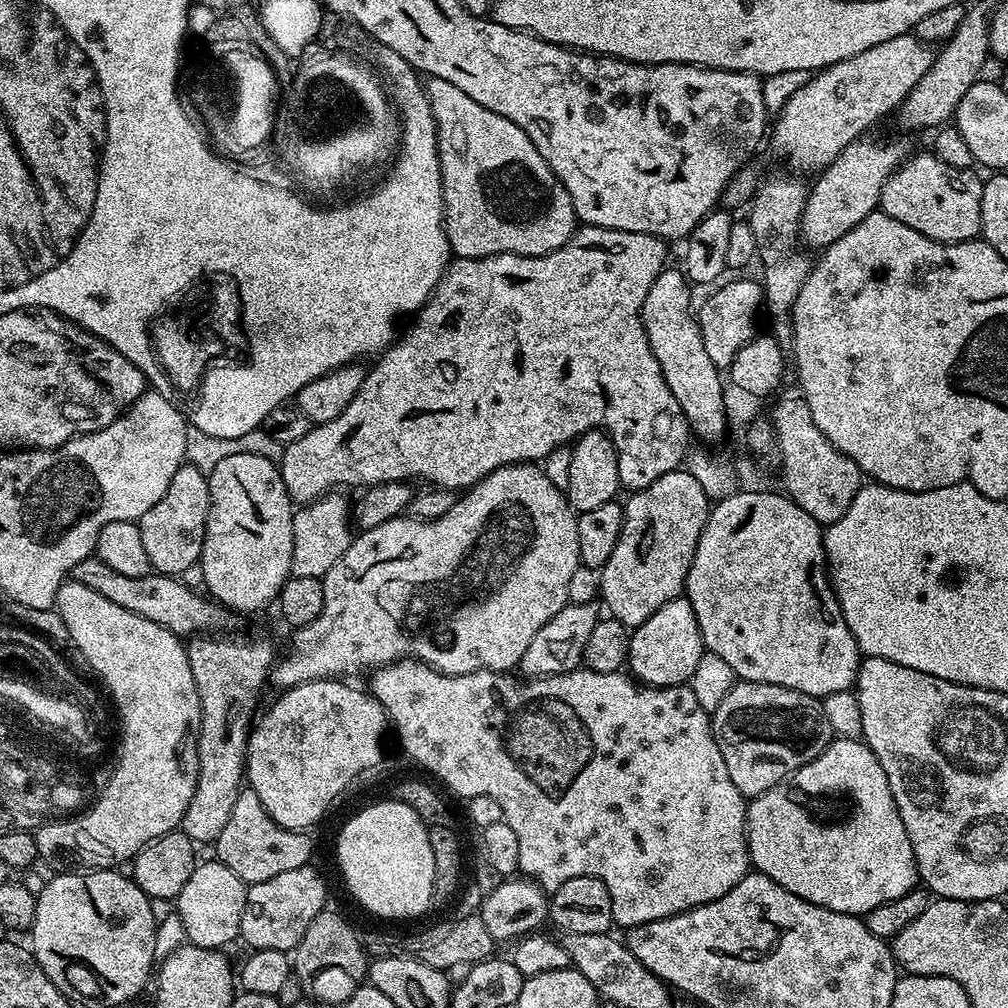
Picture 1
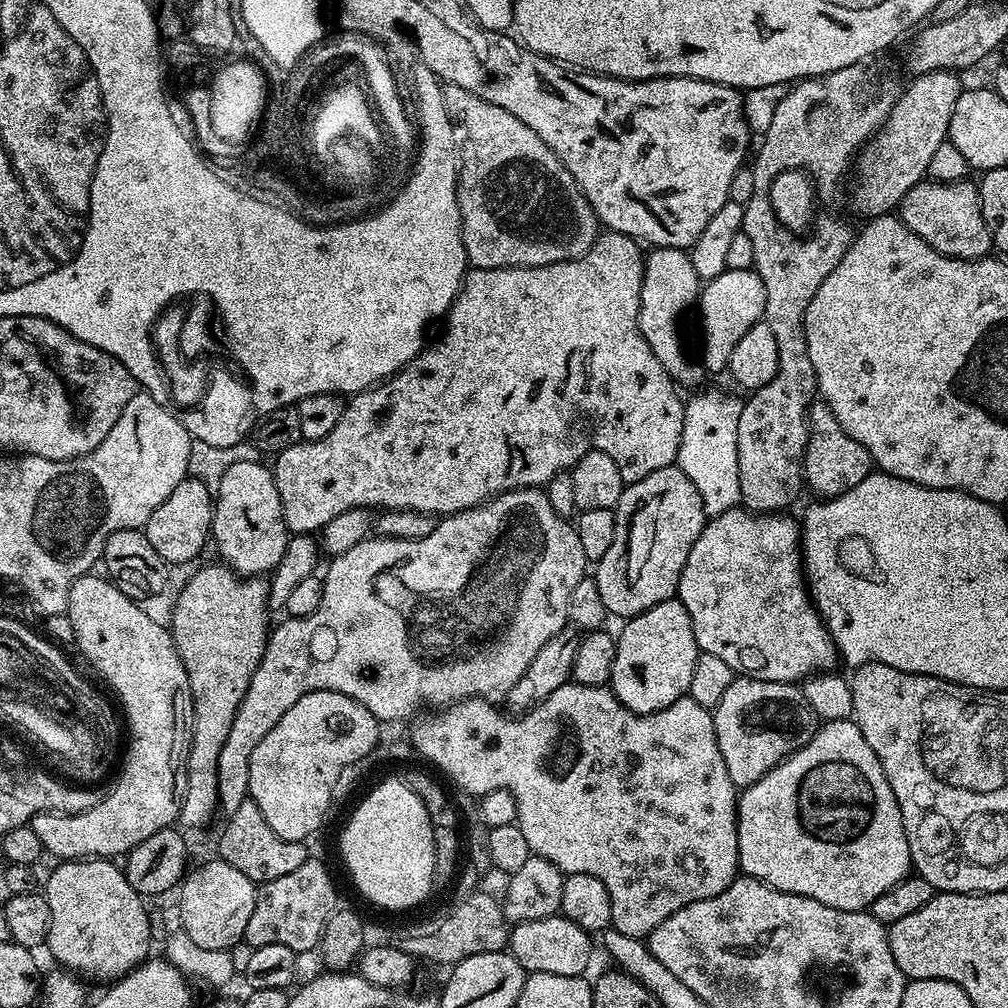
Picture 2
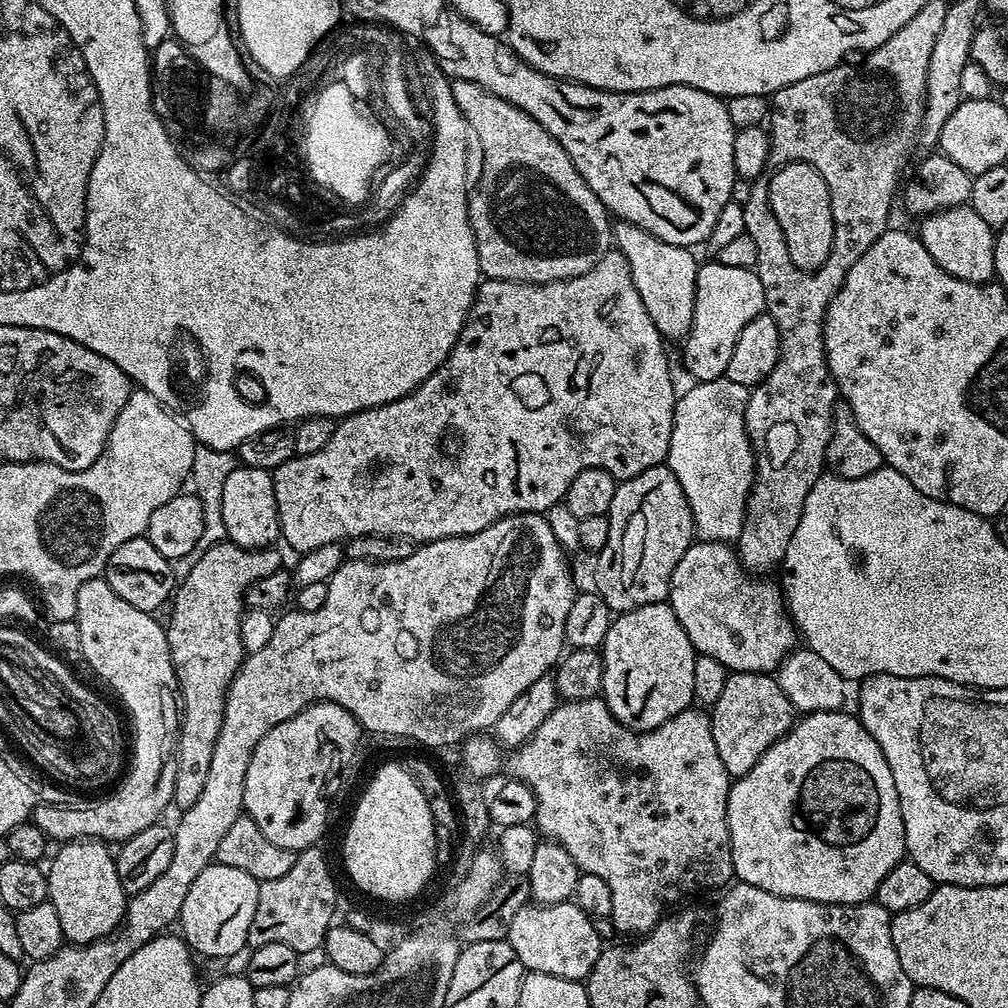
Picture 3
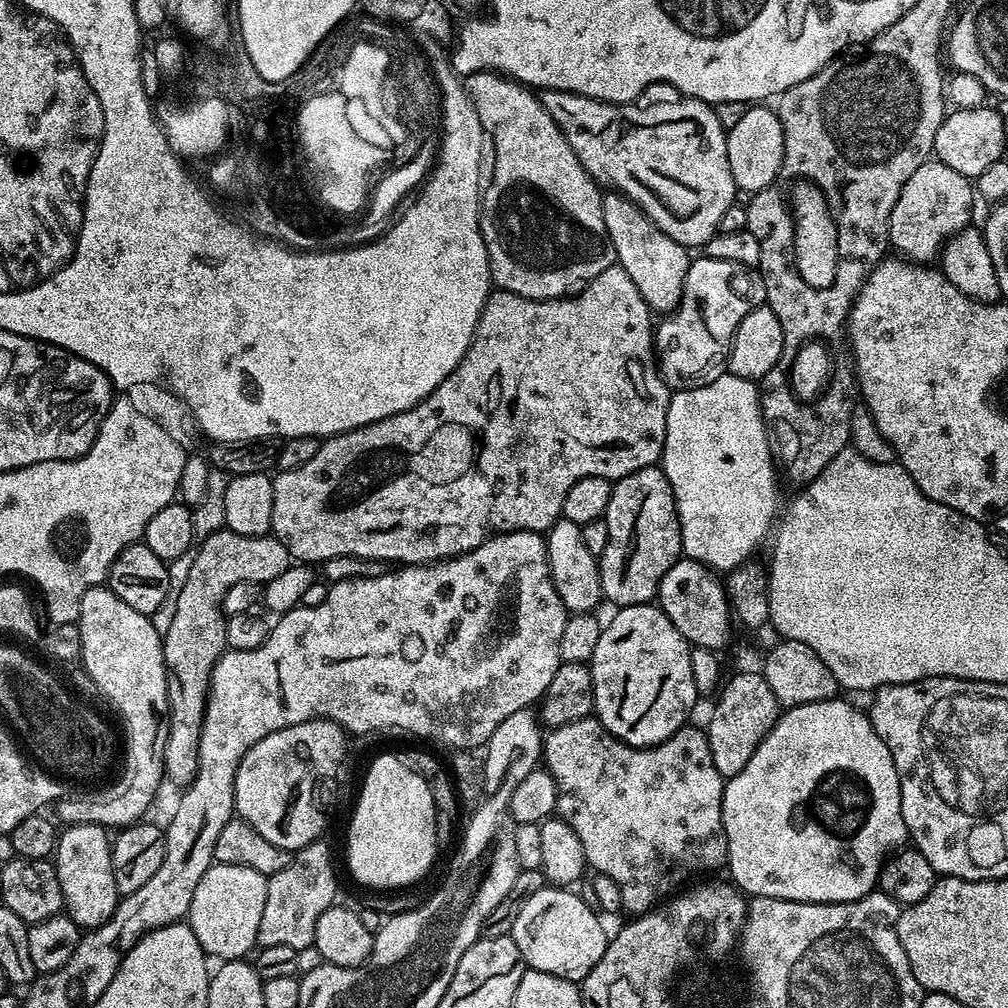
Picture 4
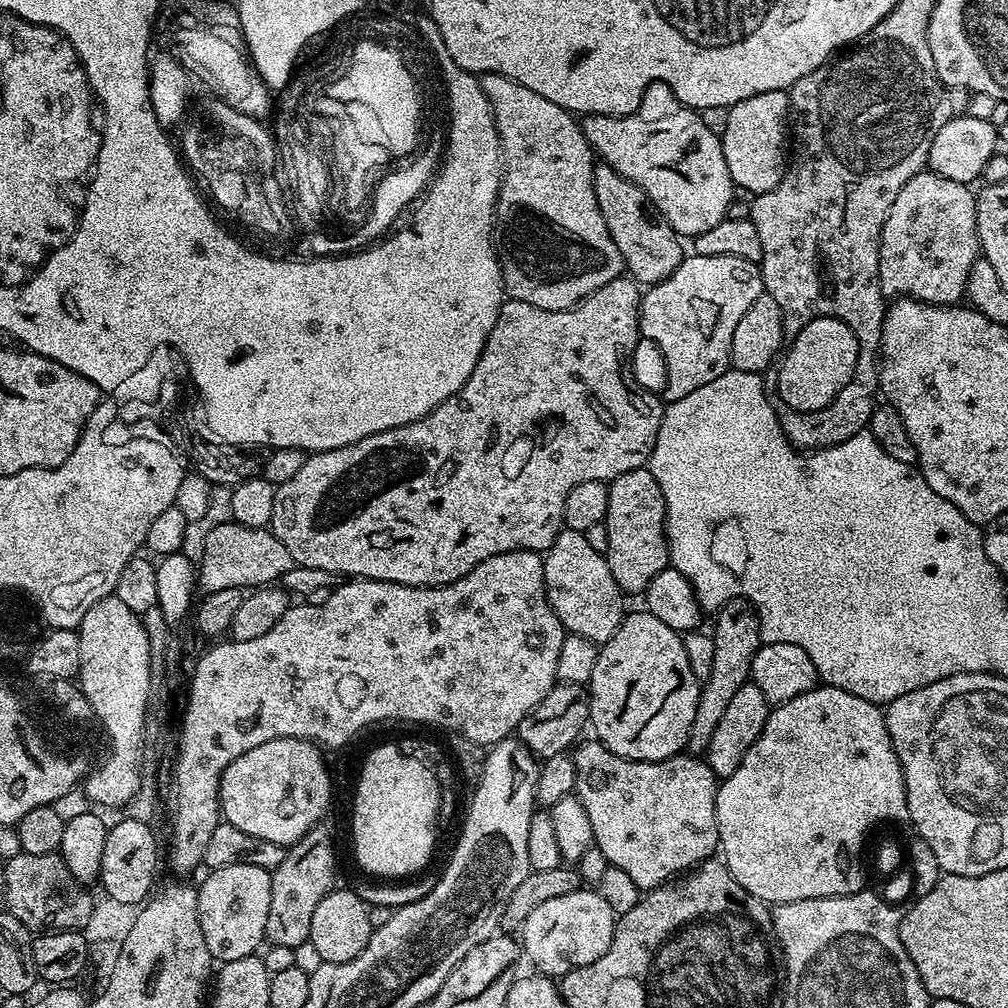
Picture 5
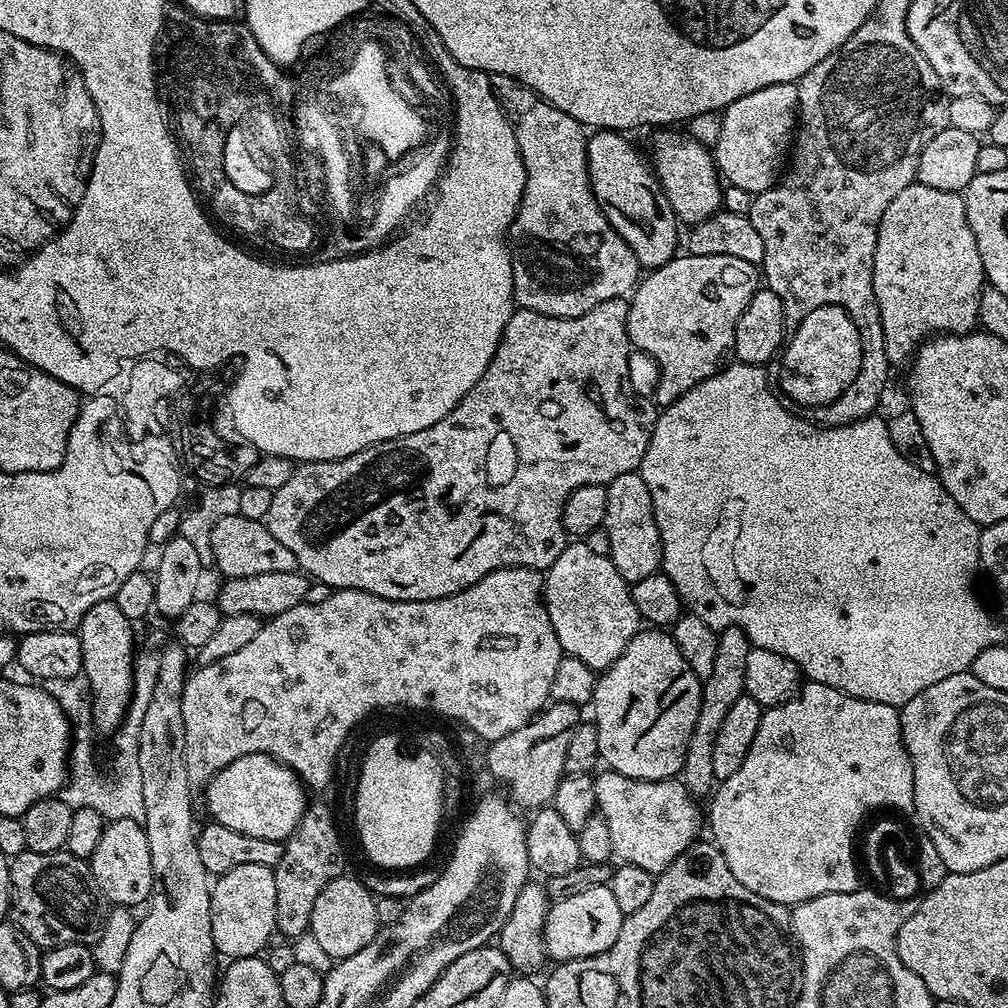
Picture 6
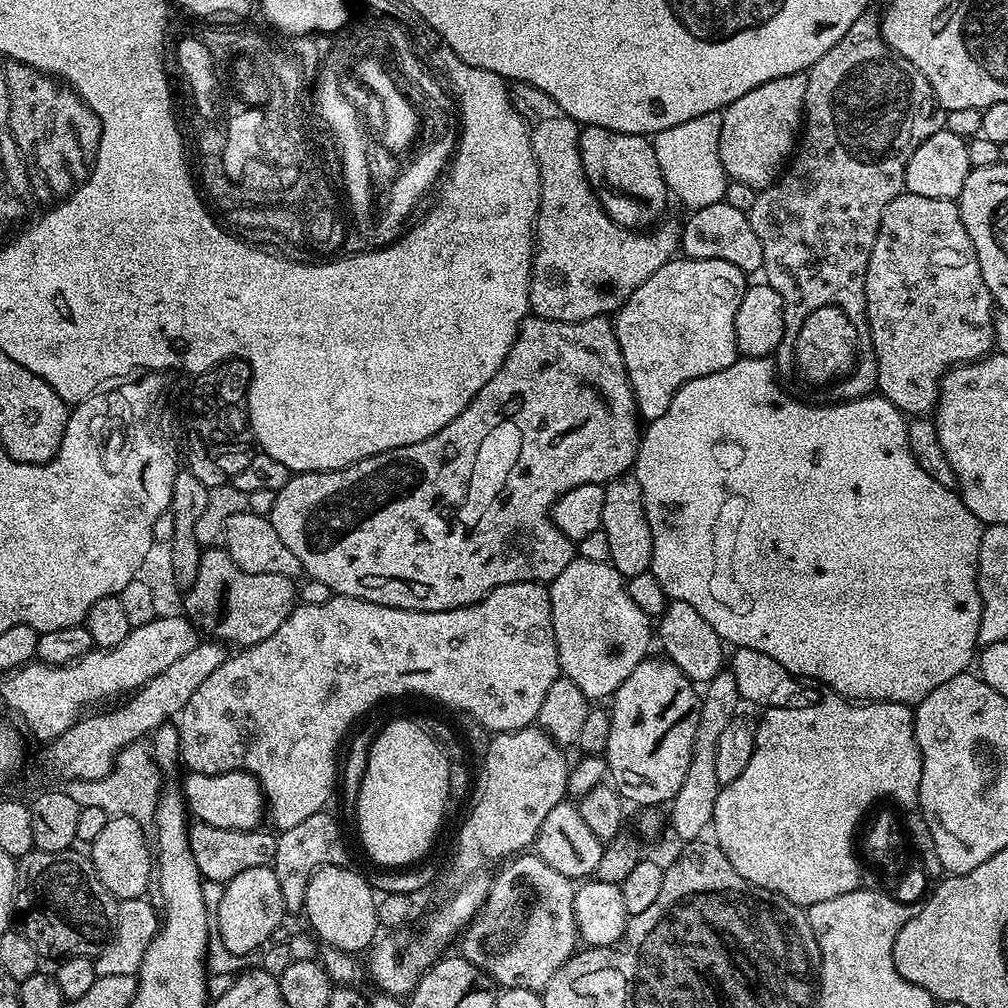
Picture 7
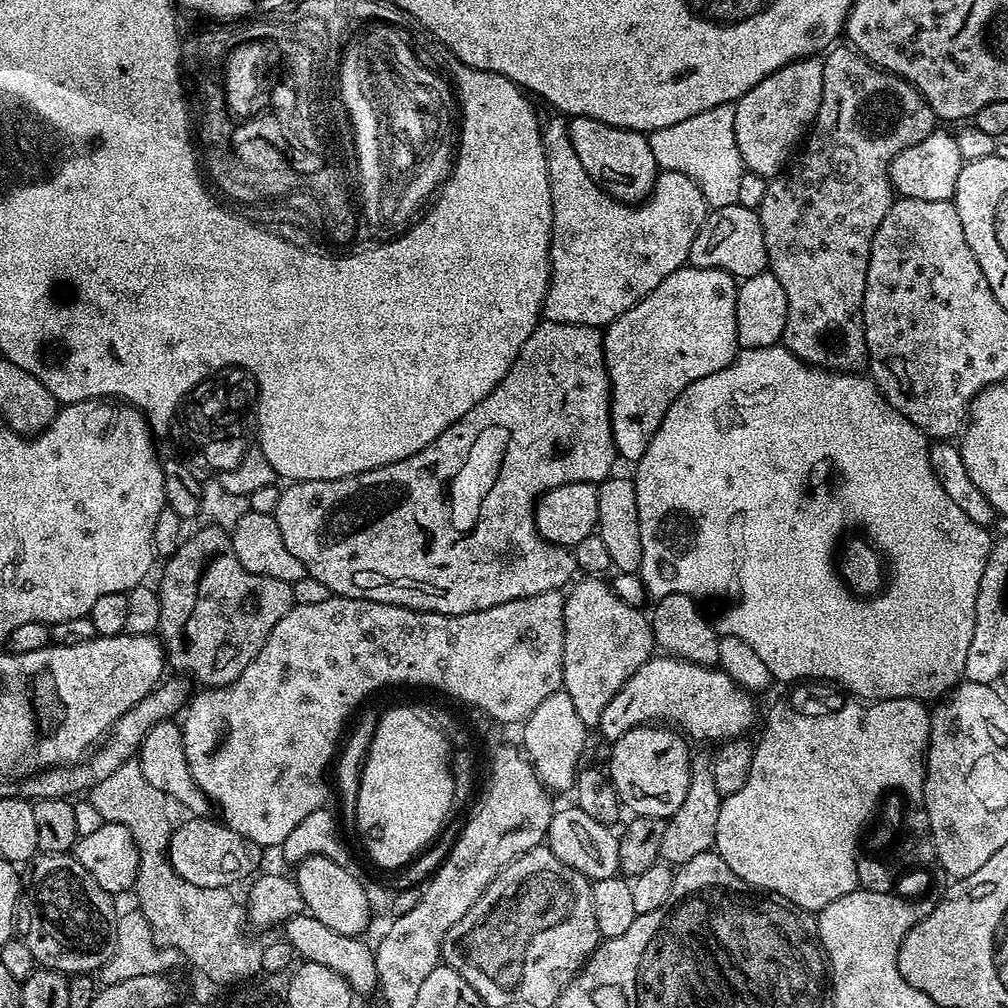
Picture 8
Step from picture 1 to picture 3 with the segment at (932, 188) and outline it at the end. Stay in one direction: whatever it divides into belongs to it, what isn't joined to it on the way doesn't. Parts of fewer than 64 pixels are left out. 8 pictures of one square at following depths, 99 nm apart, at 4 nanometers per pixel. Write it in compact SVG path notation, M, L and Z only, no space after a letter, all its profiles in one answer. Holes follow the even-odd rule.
M971 203L931 212L919 224L918 235L921 242L926 250L930 250L930 258L934 258L934 262L938 262L938 266L942 266L946 274L975 284L989 283L995 277L994 250L997 233L972 209Z

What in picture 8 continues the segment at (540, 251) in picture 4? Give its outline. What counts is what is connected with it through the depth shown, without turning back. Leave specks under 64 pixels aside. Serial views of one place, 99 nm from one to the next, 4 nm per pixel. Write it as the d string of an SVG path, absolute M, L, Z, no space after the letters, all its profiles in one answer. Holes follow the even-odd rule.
M560 114L553 115L553 117L553 120L549 124L547 121L542 128L546 170L550 178L550 198L552 199L550 278L548 279L548 289L546 290L542 316L545 321L554 324L585 324L591 328L603 329L605 326L613 324L622 314L626 314L626 310L630 310L630 306L634 306L642 298L646 298L646 294L650 294L650 290L654 290L654 286L658 286L658 282L662 282L662 278L670 278L670 274L674 274L674 270L683 268L688 264L690 242L694 242L694 234L698 234L698 230L702 226L702 222L708 217L710 209L706 198L702 198L702 190L698 190L695 182L690 178L686 178L686 174L678 174L677 172L661 171L656 177L656 185L652 187L651 194L638 204L624 204L621 200L615 200L613 196L608 196L600 191L599 186L592 181L590 174L586 174L586 170L582 167L582 162L578 159L578 153L574 151L574 142L570 142L568 120Z

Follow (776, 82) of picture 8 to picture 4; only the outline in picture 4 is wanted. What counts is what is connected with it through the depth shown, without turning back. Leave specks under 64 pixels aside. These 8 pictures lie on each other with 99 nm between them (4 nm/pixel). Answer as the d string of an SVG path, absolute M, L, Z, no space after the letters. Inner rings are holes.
M745 107L742 119L727 129L726 158L730 158L730 174L741 193L751 194L773 187L784 167L784 131L775 107Z

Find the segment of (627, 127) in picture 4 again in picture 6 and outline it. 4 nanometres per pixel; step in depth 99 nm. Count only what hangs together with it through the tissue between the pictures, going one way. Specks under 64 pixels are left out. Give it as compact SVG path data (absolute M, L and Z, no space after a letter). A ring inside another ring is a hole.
M660 130L652 140L650 163L677 221L691 226L710 218L722 208L722 177L716 171L713 153L699 140L680 130Z

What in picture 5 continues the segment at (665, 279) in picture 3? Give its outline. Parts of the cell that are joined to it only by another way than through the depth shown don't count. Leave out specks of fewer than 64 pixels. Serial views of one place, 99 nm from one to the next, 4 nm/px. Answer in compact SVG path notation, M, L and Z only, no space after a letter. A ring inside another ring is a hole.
M603 162L593 167L592 173L598 210L602 210L602 218L606 218L610 238L614 238L614 246L618 246L631 279L641 286L661 284L684 261L686 248L680 245L683 244L682 238L672 229L670 222L664 220L664 215L658 211L646 190L642 190L642 186L622 178L618 170Z

